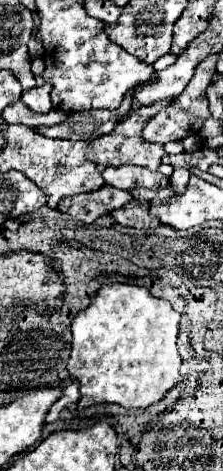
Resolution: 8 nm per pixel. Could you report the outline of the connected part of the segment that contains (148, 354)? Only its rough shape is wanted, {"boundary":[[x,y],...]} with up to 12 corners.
{"boundary":[[103,285],[71,325],[79,407],[147,409],[181,383],[181,315]]}

